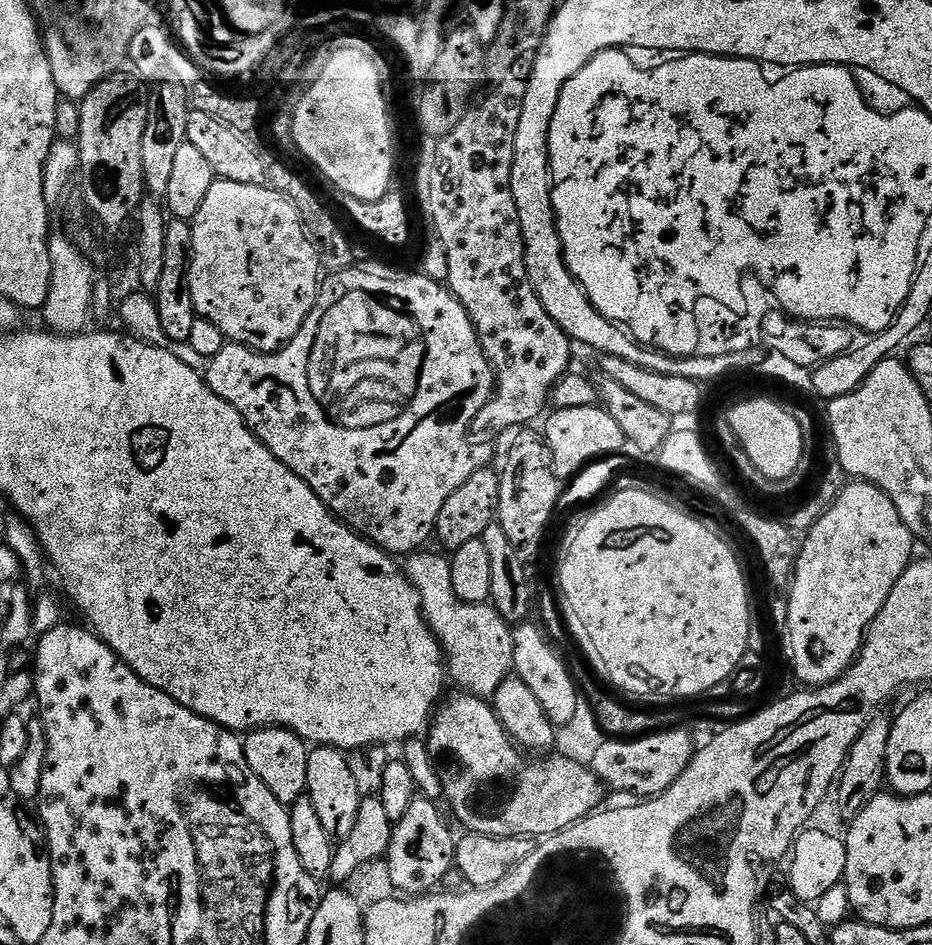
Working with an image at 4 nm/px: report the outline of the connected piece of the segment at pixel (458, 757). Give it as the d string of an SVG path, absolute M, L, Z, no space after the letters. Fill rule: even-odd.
M458 695L443 701L426 741L440 770L443 799L468 832L547 838L586 819L603 805L606 787L589 765L559 754L529 758L508 735L487 699Z

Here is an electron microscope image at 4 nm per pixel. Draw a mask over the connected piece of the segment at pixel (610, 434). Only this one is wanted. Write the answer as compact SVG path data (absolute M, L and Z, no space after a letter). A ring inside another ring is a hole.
M593 406L582 409L556 408L553 416L547 417L548 425L542 428L542 435L547 440L554 454L554 470L562 482L568 482L584 471L589 464L607 458L621 451L626 441L622 430L618 430L618 422L603 407Z

